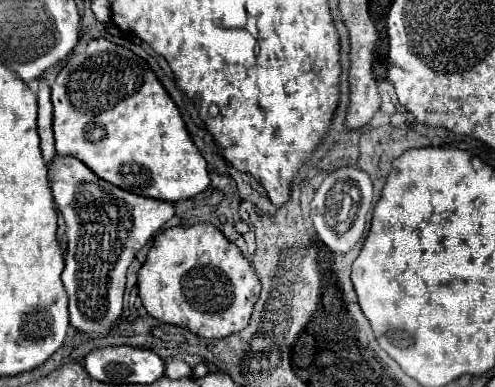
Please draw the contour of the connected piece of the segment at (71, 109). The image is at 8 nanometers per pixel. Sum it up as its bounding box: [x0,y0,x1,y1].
[51,37,211,203]

